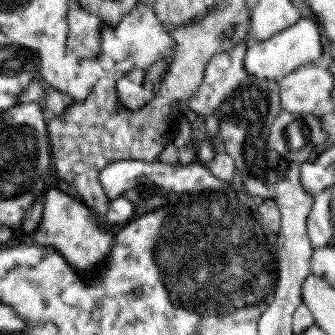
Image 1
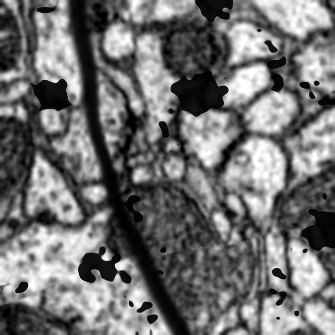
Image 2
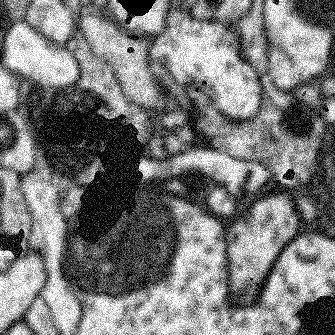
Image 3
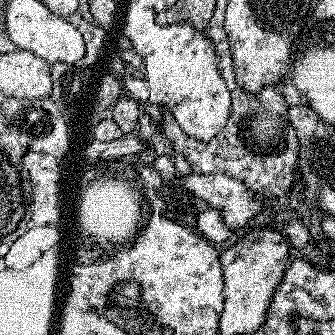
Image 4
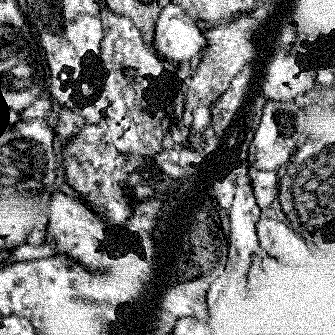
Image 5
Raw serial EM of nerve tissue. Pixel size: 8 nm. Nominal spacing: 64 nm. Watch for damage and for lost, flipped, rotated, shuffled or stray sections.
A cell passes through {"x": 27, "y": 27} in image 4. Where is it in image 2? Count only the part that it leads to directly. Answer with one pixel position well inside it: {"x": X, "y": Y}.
{"x": 236, "y": 88}

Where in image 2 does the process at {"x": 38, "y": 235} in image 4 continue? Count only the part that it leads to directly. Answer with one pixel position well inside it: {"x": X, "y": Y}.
{"x": 306, "y": 270}

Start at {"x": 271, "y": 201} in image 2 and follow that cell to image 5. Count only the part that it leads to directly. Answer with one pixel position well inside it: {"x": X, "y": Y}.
{"x": 281, "y": 130}

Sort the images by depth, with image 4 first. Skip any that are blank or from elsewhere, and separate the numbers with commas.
4, 3, 1, 5, 2

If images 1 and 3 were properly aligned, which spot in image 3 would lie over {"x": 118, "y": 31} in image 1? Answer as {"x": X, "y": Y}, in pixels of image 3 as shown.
{"x": 211, "y": 43}

